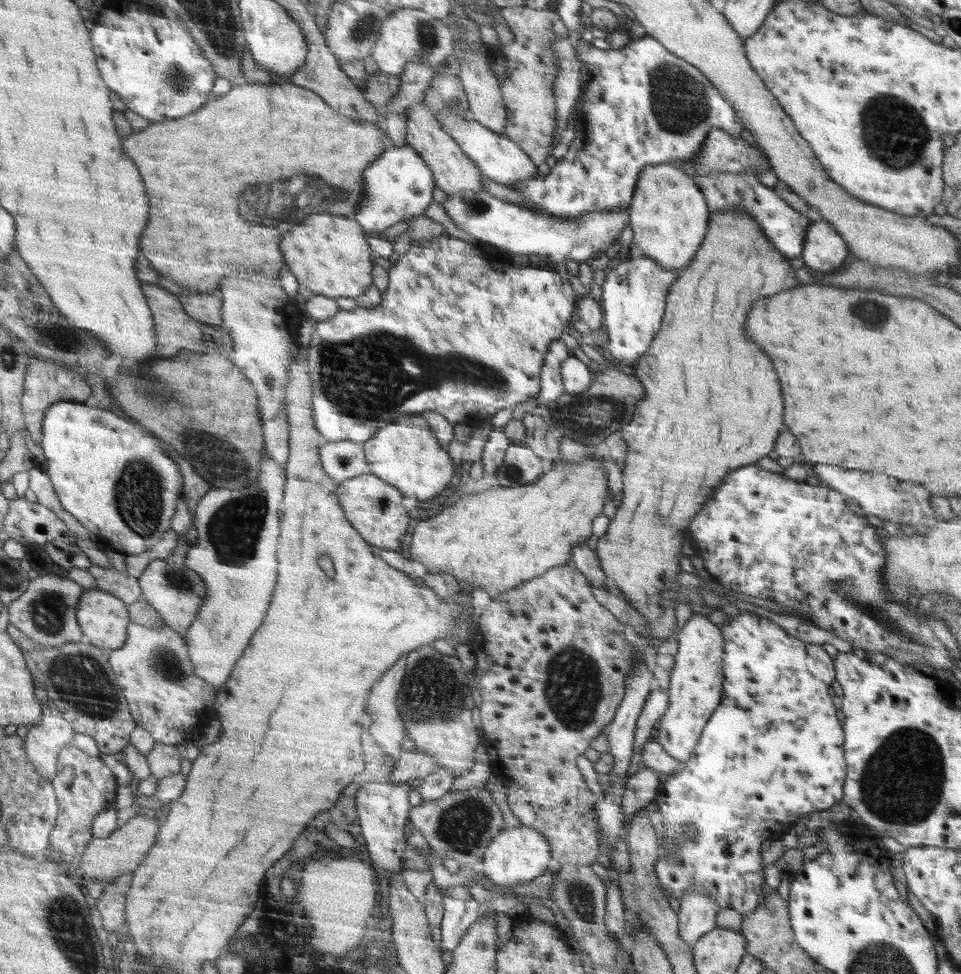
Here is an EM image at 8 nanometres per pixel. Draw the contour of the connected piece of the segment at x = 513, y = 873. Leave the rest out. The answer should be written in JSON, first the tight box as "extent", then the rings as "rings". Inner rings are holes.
{"extent":[478,825,554,887],"rings":[[[526,825],[507,828],[490,842],[485,856],[481,859],[482,865],[478,868],[491,882],[503,887],[532,881],[554,865],[550,842],[544,836],[538,829]]]}

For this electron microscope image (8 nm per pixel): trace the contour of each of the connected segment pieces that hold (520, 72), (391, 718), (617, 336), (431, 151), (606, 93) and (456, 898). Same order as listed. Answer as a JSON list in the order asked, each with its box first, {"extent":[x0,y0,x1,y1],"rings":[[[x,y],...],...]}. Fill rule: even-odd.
[{"extent":[486,7,569,164],"rings":[[[501,7],[499,13],[506,20],[506,26],[514,34],[514,40],[506,46],[486,44],[490,50],[490,62],[494,62],[496,70],[497,58],[506,60],[504,74],[498,76],[501,83],[501,94],[508,108],[508,125],[506,136],[513,139],[517,146],[532,159],[533,163],[544,164],[546,158],[554,150],[554,132],[556,132],[557,98],[555,98],[554,80],[559,74],[557,50],[553,43],[569,36],[568,27],[561,16],[553,9],[531,9],[528,7]]]},{"extent":[366,657,406,761],"rings":[[[406,657],[398,658],[398,662],[378,680],[370,697],[370,705],[366,707],[368,714],[368,732],[382,750],[396,761],[404,754],[402,744],[406,740],[406,728],[402,716],[398,713],[398,694],[405,680]]]},{"extent":[602,254,680,366],"rings":[[[634,254],[616,265],[602,287],[603,330],[607,331],[606,348],[624,366],[632,366],[648,350],[660,328],[665,313],[666,295],[680,276],[680,269],[662,268],[652,258]]]},{"extent":[405,104,484,194],"rings":[[[418,104],[408,108],[406,121],[405,142],[414,147],[427,166],[431,168],[434,176],[434,184],[446,194],[460,194],[460,192],[481,192],[484,191],[482,185],[483,174],[469,156],[465,154],[453,136],[446,131],[441,123],[423,104]]]},{"extent":[510,35,744,217],"rings":[[[644,35],[644,37],[641,37],[639,40],[630,40],[630,42],[621,49],[611,49],[610,51],[596,49],[595,47],[589,48],[581,42],[578,43],[578,60],[586,64],[586,75],[588,75],[590,79],[587,79],[583,86],[583,102],[578,107],[580,111],[577,112],[578,116],[575,124],[576,137],[570,143],[567,154],[562,159],[558,160],[557,165],[550,170],[549,174],[518,181],[518,183],[510,183],[510,187],[514,188],[514,190],[516,190],[524,200],[528,200],[530,204],[534,204],[534,206],[538,206],[538,208],[542,208],[542,210],[546,210],[546,212],[550,212],[550,214],[557,216],[577,217],[578,215],[582,215],[582,213],[586,213],[586,211],[622,212],[622,209],[626,209],[626,207],[631,205],[631,199],[633,198],[637,182],[646,168],[663,164],[670,164],[678,167],[689,164],[689,162],[694,159],[694,155],[698,155],[698,151],[702,149],[702,143],[706,141],[706,137],[714,128],[728,131],[730,135],[740,137],[741,130],[744,128],[744,123],[737,114],[736,108],[720,94],[717,87],[715,87],[713,83],[710,82],[709,78],[706,78],[697,67],[694,67],[692,63],[688,63],[685,59],[678,58],[677,55],[666,50],[657,39]]]},{"extent":[440,886,481,951],"rings":[[[451,886],[444,891],[442,906],[440,947],[452,951],[476,922],[481,904],[472,897],[467,887]]]}]

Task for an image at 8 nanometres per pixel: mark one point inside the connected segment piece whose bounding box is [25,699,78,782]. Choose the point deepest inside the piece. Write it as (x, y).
(45, 742)

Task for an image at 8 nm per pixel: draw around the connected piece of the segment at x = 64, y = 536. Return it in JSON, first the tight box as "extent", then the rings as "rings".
{"extent":[5,498,92,573],"rings":[[[17,498],[12,501],[10,508],[5,531],[9,534],[10,539],[18,540],[26,546],[30,544],[42,546],[58,565],[64,567],[70,573],[74,567],[81,569],[92,567],[92,559],[80,547],[76,533],[49,506],[40,502],[30,502],[28,498]]]}

